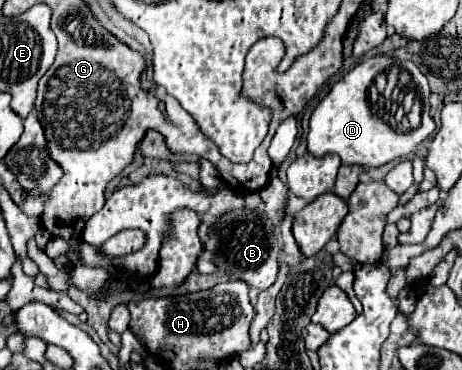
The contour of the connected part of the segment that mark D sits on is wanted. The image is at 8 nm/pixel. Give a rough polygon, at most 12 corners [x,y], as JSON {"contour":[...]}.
{"contour":[[369,57],[315,107],[307,149],[381,167],[435,131],[427,103],[407,133],[373,113],[369,89],[393,67]]}

